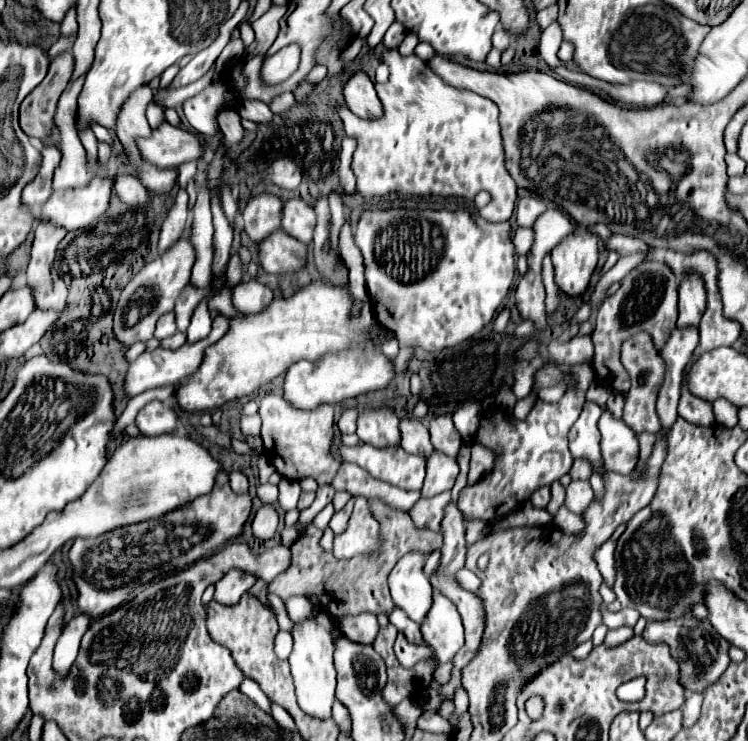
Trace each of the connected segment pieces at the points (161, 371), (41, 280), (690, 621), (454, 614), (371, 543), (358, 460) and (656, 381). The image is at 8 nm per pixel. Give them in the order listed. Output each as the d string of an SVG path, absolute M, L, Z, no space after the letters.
M217 315L215 321L213 321L211 333L209 333L205 339L201 339L201 341L197 341L197 343L193 343L193 345L185 343L185 345L181 345L179 349L175 349L175 351L169 351L169 349L161 349L161 347L159 347L159 349L155 349L155 351L145 351L145 353L141 353L141 355L129 365L129 369L127 369L125 383L123 383L125 397L131 399L131 397L135 397L135 395L139 395L139 393L143 393L143 391L147 391L147 389L167 387L167 385L173 385L173 383L183 381L183 377L191 375L191 373L195 373L195 371L199 369L201 359L203 359L203 349L205 349L207 345L219 341L219 337L223 337L223 333L225 333L227 329L229 329L227 319L225 319L223 315Z
M39 221L35 227L31 261L27 267L27 285L33 291L37 309L61 311L65 307L67 291L59 291L57 281L53 279L55 249L65 235L67 231L61 227L53 227L43 221Z
M679 617L679 619L667 619L667 621L649 621L647 629L643 633L643 639L647 643L665 643L671 649L671 655L679 661L679 675L681 685L687 691L703 693L707 685L713 685L731 663L729 659L729 647L731 643L719 633L715 633L713 625L707 619L693 619L693 617Z
M433 593L433 605L419 627L423 641L435 649L439 663L451 661L455 653L463 647L463 623L453 601L443 597L443 593Z
M357 497L347 531L335 537L333 555L337 559L346 559L367 554L371 558L377 555L378 549L379 523L369 511L369 501L365 497Z
M371 445L339 447L343 463L355 463L373 477L407 491L419 491L425 479L425 459L405 453L401 445L395 449L375 449Z
M635 333L635 337L629 337L623 343L621 349L621 361L623 367L627 369L631 377L631 389L627 393L627 403L625 403L625 413L623 421L639 435L643 431L647 433L659 433L661 431L661 421L659 415L655 413L655 401L659 393L659 385L663 383L663 373L665 373L665 361L661 353L655 349L651 335L649 333Z

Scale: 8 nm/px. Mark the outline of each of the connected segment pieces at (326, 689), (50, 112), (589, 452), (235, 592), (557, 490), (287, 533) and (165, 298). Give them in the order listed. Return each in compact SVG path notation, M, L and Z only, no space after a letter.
M319 611L317 615L297 621L291 629L293 637L293 651L289 655L291 663L291 673L295 679L295 689L297 689L297 701L299 707L315 717L315 719L327 719L331 717L331 705L335 701L335 665L333 665L333 633L335 621L331 615L325 611Z
M65 51L51 61L45 81L39 87L35 87L21 103L19 123L29 137L47 139L51 135L55 127L57 101L63 89L67 87L71 73L73 73L73 55Z
M587 401L583 405L583 411L579 415L579 419L573 423L571 431L569 431L569 449L573 453L573 457L585 457L593 463L595 471L605 473L605 469L601 467L601 449L599 449L599 429L597 429L597 421L601 417L601 407L597 403Z
M233 569L215 585L217 587L215 601L223 603L223 605L235 605L235 603L239 603L239 597L249 593L255 583L257 583L255 575Z
M555 481L555 485L551 485L551 503L547 505L547 511L555 515L557 509L563 505L563 501L565 501L565 489L559 481Z
M297 523L293 525L293 527L285 527L281 531L281 545L284 546L292 545L300 534L301 532L297 527Z
M179 239L171 249L167 249L161 257L149 261L123 289L117 309L113 313L113 333L123 347L131 347L137 341L149 341L155 331L155 323L163 313L173 311L175 299L181 289L191 279L191 267L195 263L195 249L189 239Z

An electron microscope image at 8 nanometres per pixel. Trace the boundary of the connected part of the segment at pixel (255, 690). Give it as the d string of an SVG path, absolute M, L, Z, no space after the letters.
M245 679L243 681L243 685L239 687L239 691L241 693L245 693L251 701L255 701L257 703L257 707L261 707L265 713L271 713L271 707L269 707L269 699L265 697L265 693L261 691L261 687L255 683L255 681L251 681L251 679Z

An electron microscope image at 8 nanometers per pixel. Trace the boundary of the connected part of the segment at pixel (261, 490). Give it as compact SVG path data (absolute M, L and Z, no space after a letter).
M265 483L265 485L257 485L257 497L263 501L263 503L271 503L275 505L277 503L277 487L271 485L271 483Z

